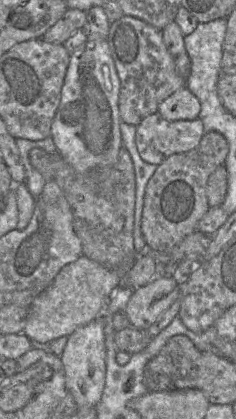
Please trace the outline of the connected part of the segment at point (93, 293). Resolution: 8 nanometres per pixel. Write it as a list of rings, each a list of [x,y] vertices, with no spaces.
[[[82,255],[64,266],[52,283],[33,300],[23,332],[37,343],[49,345],[53,340],[71,335],[77,328],[100,318],[115,290],[123,285],[120,270],[109,269]]]

